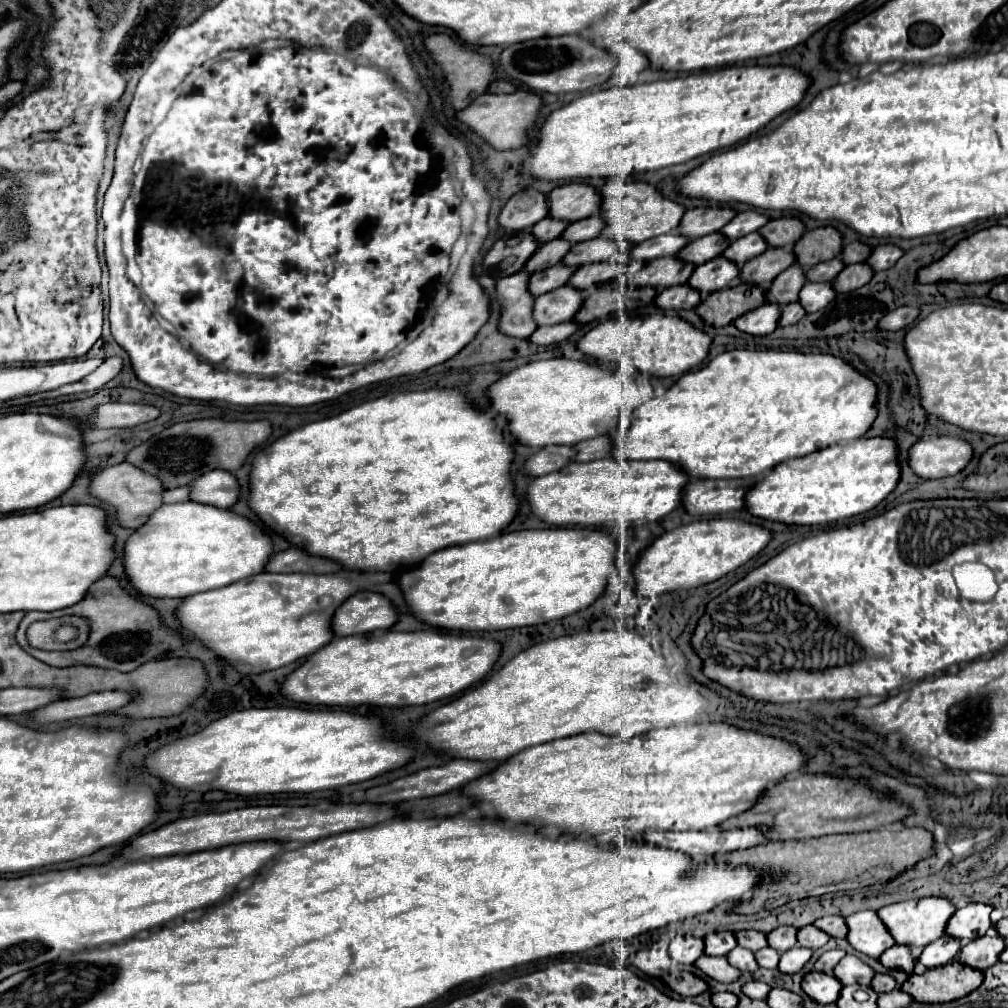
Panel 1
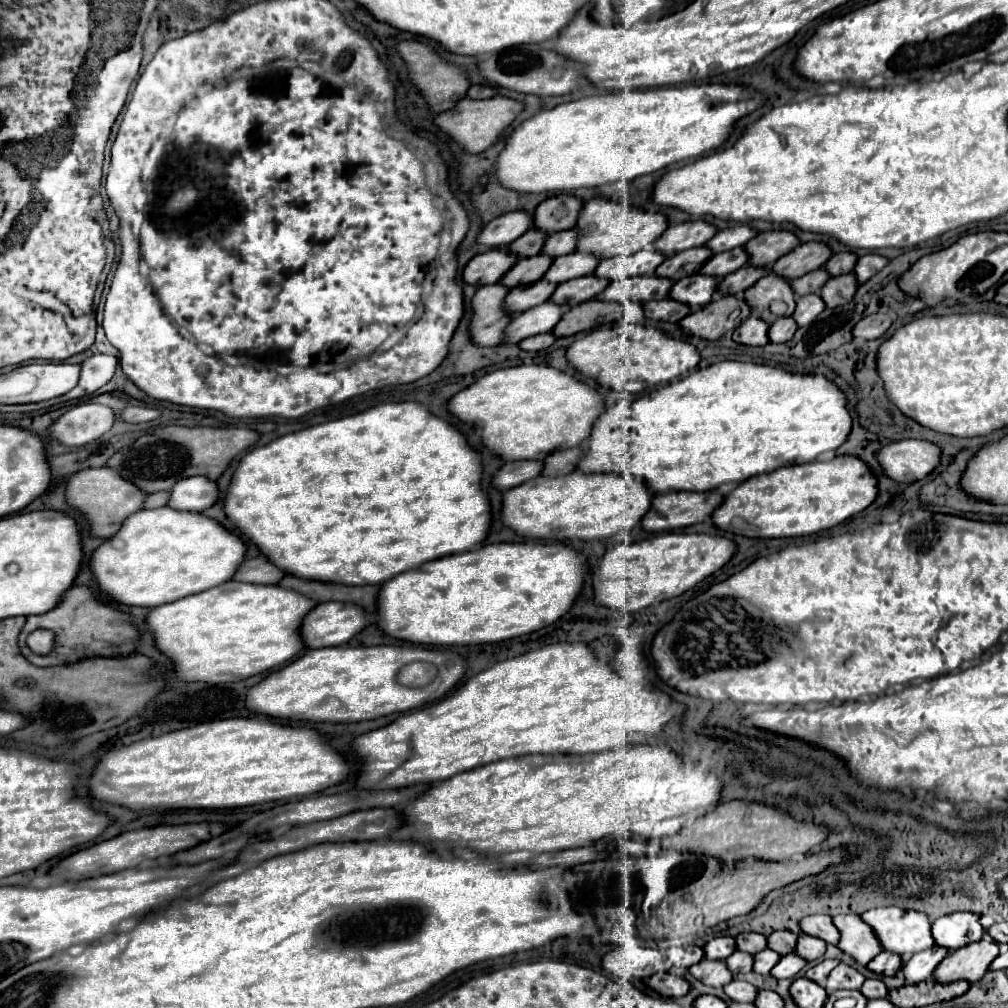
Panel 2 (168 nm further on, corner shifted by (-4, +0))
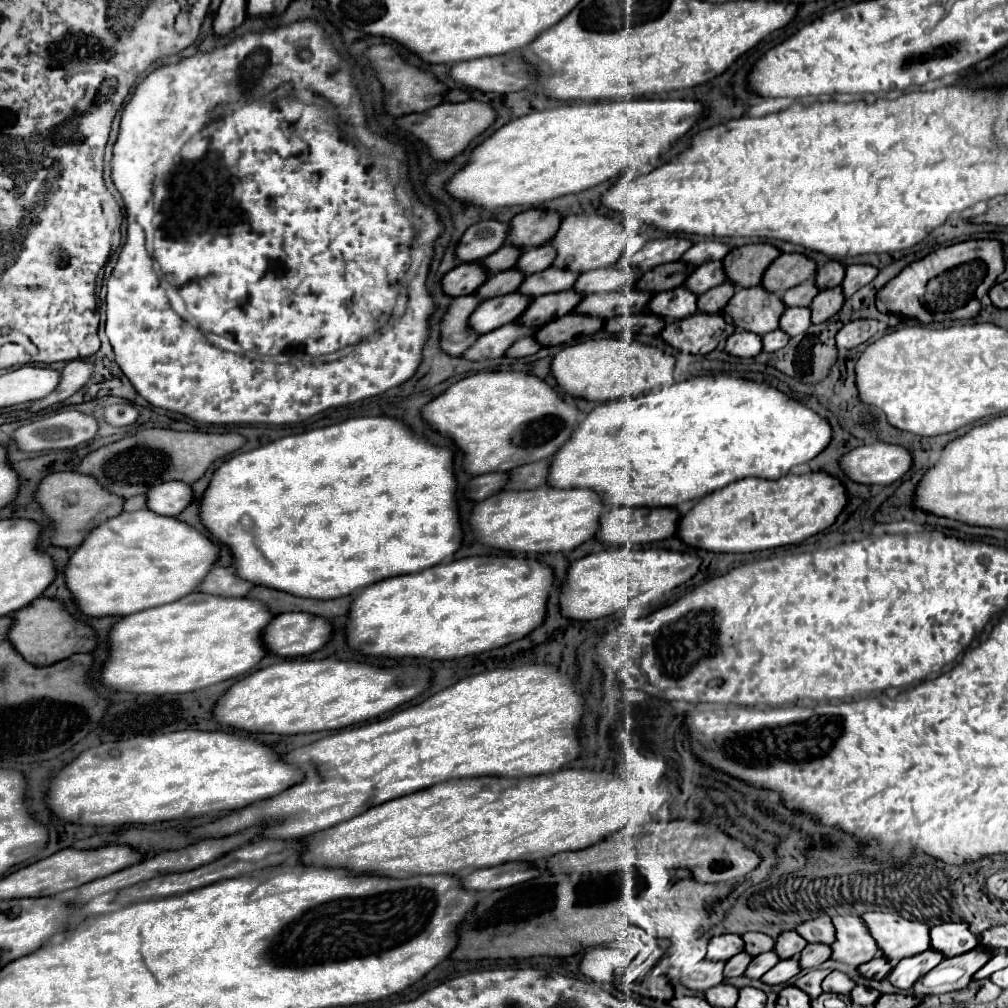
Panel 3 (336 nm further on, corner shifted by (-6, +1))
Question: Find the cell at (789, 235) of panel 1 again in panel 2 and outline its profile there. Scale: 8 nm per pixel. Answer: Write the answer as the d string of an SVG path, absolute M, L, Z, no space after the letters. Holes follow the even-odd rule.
M765 231L747 241L745 251L749 255L749 265L769 267L785 253L793 251L799 245L797 237L791 231Z

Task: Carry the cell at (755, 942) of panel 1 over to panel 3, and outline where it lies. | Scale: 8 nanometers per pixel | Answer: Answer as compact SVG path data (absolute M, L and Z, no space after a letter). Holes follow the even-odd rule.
M747 932L741 938L745 940L745 952L749 952L751 956L757 956L761 952L769 952L775 946L775 942L773 942L771 936L759 934L759 932Z

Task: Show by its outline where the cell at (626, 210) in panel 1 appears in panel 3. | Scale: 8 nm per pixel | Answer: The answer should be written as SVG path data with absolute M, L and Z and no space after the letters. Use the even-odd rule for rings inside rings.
M573 214L573 216L567 216L567 218L563 218L561 228L551 242L557 248L557 260L553 262L553 266L569 268L569 270L575 270L575 272L615 266L617 260L621 258L621 254L625 252L627 242L635 234L637 232L631 232L629 228L623 226L621 220L615 220L611 216L601 216L601 214Z

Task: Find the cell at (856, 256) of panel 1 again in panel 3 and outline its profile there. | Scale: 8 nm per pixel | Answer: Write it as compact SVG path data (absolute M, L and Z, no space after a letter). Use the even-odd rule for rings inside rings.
M829 260L825 266L821 266L817 270L815 282L817 282L819 290L835 288L843 282L843 276L845 276L845 264L841 264L839 260Z

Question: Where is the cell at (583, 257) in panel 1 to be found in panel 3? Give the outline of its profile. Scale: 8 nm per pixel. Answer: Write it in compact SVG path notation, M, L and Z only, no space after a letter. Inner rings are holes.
M549 266L543 272L535 272L535 274L527 276L525 284L521 284L519 292L525 292L527 296L533 296L533 298L541 296L541 294L549 294L549 292L561 292L561 290L573 288L577 278L579 278L579 272Z

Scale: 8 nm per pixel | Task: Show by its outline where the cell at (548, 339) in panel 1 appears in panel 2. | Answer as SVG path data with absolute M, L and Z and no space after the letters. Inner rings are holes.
M545 333L545 335L535 335L535 337L529 337L529 339L523 339L519 343L519 347L523 351L541 351L541 349L547 349L555 343L555 335L553 333Z

